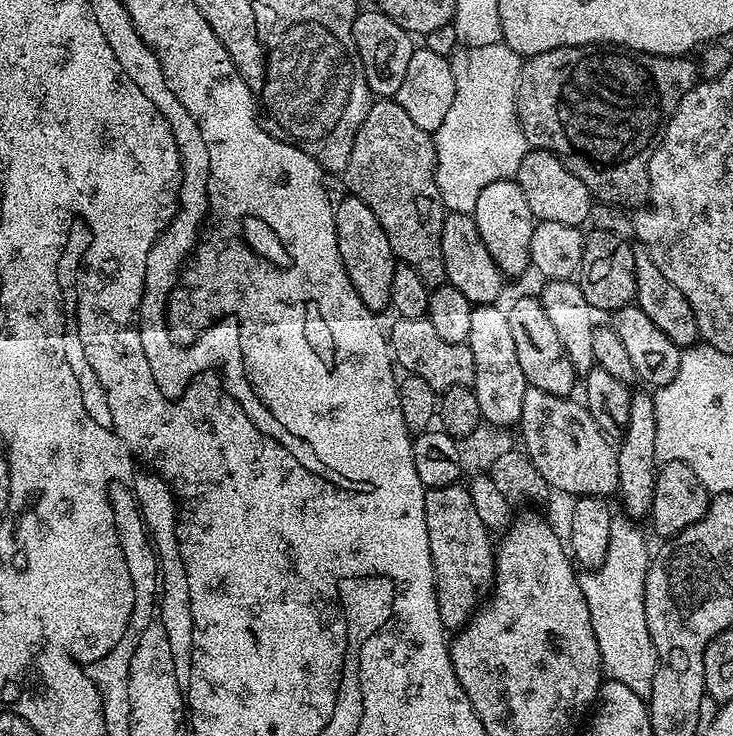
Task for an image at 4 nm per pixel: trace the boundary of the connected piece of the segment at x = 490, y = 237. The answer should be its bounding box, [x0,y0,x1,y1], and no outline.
[474,179,537,277]

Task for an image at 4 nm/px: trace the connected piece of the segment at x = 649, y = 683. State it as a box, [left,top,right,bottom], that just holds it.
[580,514,656,698]

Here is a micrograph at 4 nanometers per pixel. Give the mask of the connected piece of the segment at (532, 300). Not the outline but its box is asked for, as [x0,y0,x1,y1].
[506,295,578,397]

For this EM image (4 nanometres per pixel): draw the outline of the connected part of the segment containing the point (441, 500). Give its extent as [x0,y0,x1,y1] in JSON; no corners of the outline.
[424,482,496,630]

